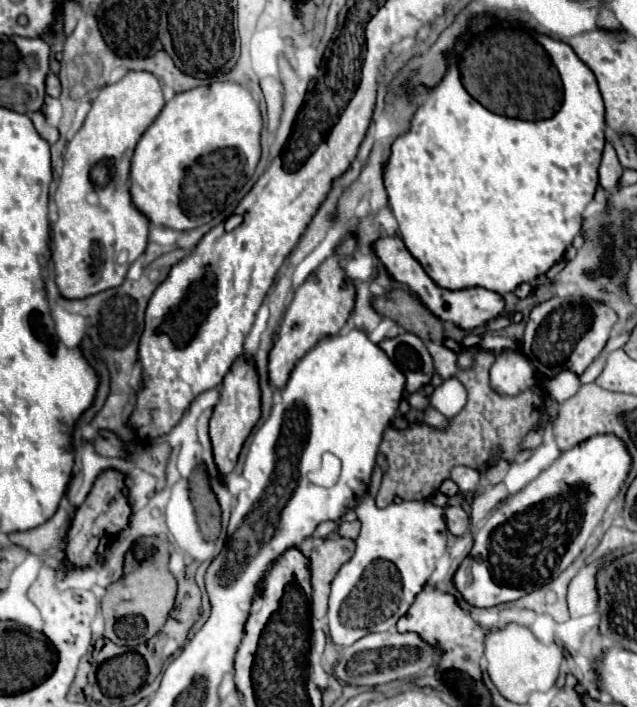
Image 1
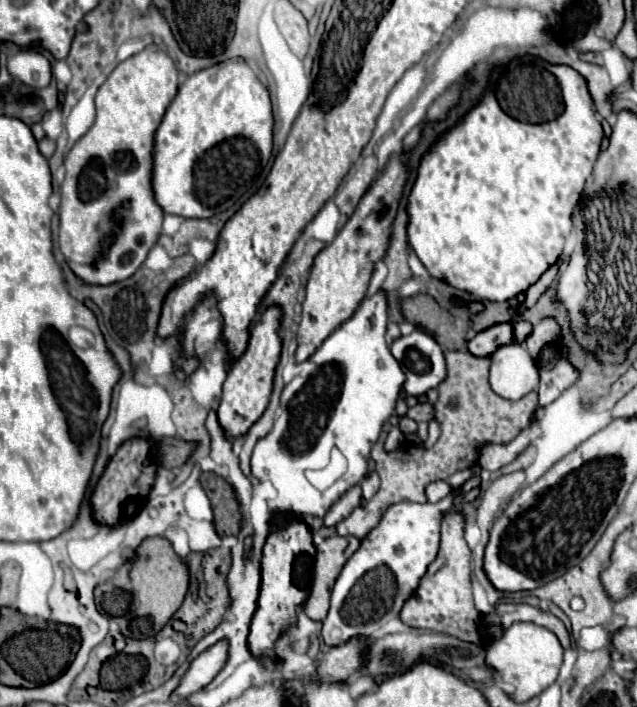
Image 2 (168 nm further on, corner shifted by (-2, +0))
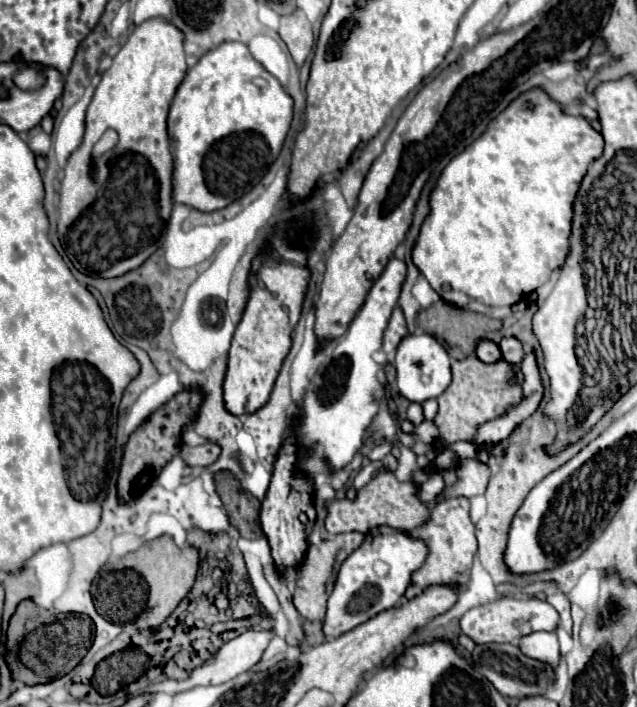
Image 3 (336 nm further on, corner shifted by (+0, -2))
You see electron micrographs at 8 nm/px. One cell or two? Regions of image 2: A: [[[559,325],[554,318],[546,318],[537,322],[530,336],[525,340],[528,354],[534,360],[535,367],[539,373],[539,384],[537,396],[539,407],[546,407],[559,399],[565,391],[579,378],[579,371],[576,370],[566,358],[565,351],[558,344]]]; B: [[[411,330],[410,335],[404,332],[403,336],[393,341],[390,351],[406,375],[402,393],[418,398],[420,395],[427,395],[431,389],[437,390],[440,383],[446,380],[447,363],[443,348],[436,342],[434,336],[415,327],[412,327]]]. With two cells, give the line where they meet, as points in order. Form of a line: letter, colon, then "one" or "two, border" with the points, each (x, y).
A: one
B: one

